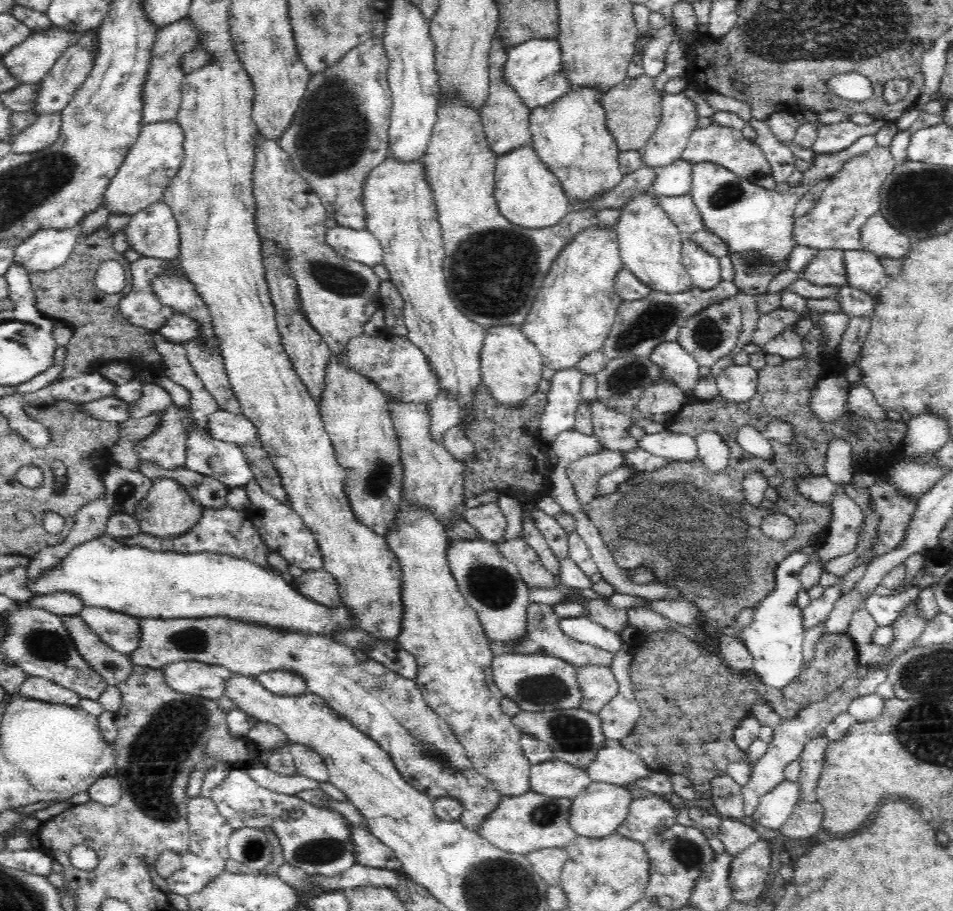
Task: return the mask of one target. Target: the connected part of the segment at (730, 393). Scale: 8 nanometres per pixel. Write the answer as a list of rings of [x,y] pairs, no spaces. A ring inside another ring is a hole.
[[[750,365],[728,366],[716,377],[719,396],[727,404],[748,403],[757,394],[757,370]]]

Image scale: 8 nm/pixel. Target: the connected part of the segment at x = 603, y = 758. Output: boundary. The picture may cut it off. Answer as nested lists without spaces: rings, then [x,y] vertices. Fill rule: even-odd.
[[[607,739],[595,762],[586,770],[592,781],[627,785],[646,778],[652,769],[636,752],[627,750],[621,741]]]

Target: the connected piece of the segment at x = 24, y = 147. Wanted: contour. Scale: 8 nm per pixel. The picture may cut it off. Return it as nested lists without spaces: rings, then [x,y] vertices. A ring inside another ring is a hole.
[[[61,115],[38,116],[30,126],[22,129],[11,141],[13,154],[32,154],[54,144],[61,131]]]

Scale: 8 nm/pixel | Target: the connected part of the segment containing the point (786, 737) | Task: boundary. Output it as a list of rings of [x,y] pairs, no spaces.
[[[858,666],[856,674],[850,674],[850,678],[836,688],[836,691],[830,692],[824,700],[814,702],[808,705],[802,712],[799,712],[790,718],[790,720],[782,720],[780,724],[775,726],[773,730],[773,738],[770,744],[767,744],[768,750],[758,762],[752,766],[752,774],[750,780],[743,786],[742,796],[745,805],[745,816],[754,815],[756,808],[760,805],[761,798],[767,792],[770,792],[776,785],[785,780],[785,769],[789,764],[801,758],[804,746],[808,741],[814,740],[818,736],[825,735],[825,728],[828,726],[838,714],[848,712],[849,704],[860,696],[870,696],[876,693],[876,688],[888,679],[885,670],[867,670],[863,666]]]

